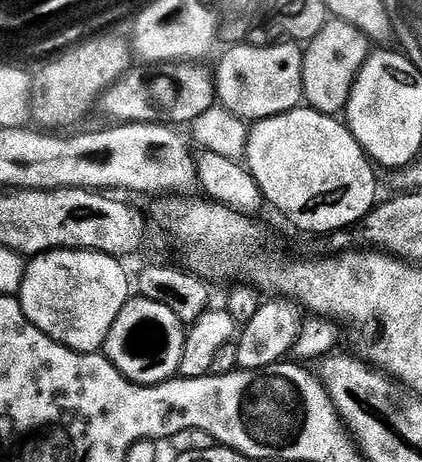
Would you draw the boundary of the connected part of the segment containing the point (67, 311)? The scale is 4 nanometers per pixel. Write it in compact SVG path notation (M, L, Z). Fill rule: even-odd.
M47 251L45 255L37 255L24 268L24 280L20 286L20 294L18 296L22 309L26 313L26 317L35 325L42 333L46 333L55 343L61 343L64 347L70 348L72 351L78 351L82 355L91 355L99 352L103 348L105 341L108 340L110 329L114 325L114 321L118 321L118 313L122 313L124 306L128 304L130 298L130 279L128 283L128 275L124 272L124 267L119 258L111 255L103 255L101 251Z

